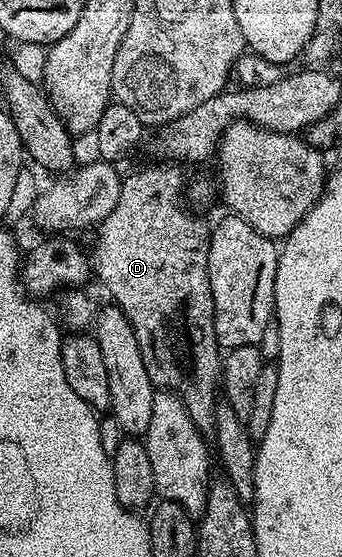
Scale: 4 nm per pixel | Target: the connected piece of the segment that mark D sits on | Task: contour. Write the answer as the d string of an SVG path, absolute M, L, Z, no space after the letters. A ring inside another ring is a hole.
M155 161L148 167L139 167L136 171L131 171L128 175L122 176L121 197L117 201L117 209L101 221L94 232L95 244L89 247L89 262L93 268L94 278L99 278L99 283L111 294L110 302L114 306L121 308L129 325L133 327L133 333L137 335L137 349L141 349L141 357L145 360L145 370L148 371L151 383L157 389L162 389L167 393L174 393L185 405L191 420L199 426L199 430L207 433L215 426L215 404L217 402L217 392L221 387L221 348L217 341L215 332L215 306L213 305L213 293L209 285L209 245L211 244L211 233L208 224L203 224L198 219L196 212L185 202L185 179L183 183L182 166L171 161Z

